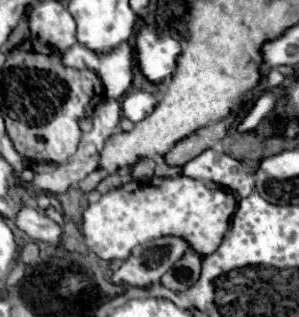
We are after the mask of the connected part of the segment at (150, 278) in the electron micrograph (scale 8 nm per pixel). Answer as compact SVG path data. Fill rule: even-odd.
M162 236L136 246L130 258L114 272L114 282L128 286L150 286L158 284L162 274L166 274L192 246L180 236Z

